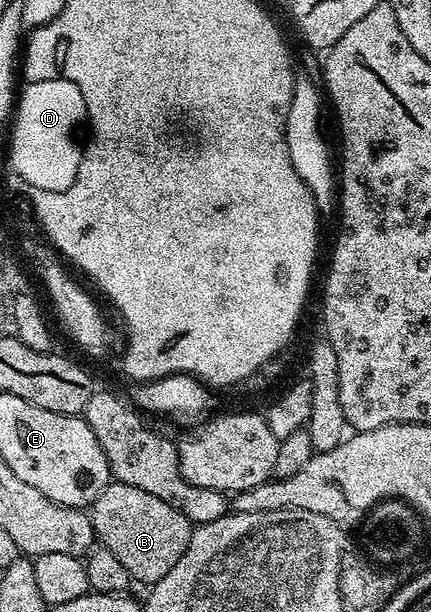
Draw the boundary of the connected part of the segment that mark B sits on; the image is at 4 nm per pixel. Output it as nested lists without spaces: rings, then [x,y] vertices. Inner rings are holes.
[[[109,481],[90,504],[90,516],[99,546],[114,553],[137,584],[151,585],[166,577],[166,573],[178,565],[178,557],[186,553],[186,545],[190,545],[194,530],[193,523],[178,513],[174,505],[166,505],[162,497],[154,497],[142,489],[134,489],[134,485],[115,481]]]

